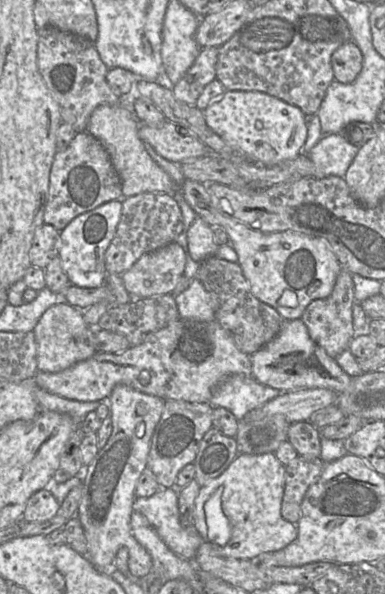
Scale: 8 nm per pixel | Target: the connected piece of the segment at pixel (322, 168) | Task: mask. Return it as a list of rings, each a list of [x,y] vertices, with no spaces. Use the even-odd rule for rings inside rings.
[[[314,115],[308,118],[307,138],[301,154],[307,154],[308,158],[313,162],[314,178],[321,179],[329,176],[344,178],[360,147],[350,144],[338,133],[323,136],[318,116]]]

